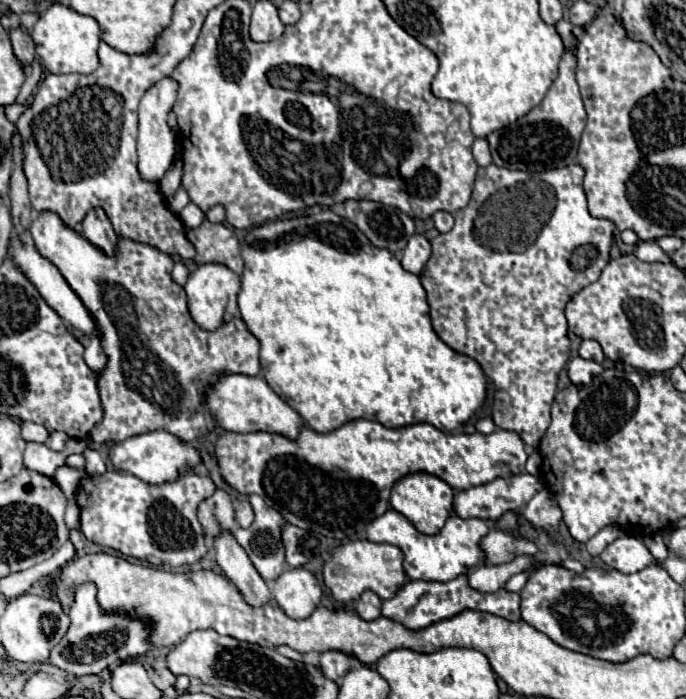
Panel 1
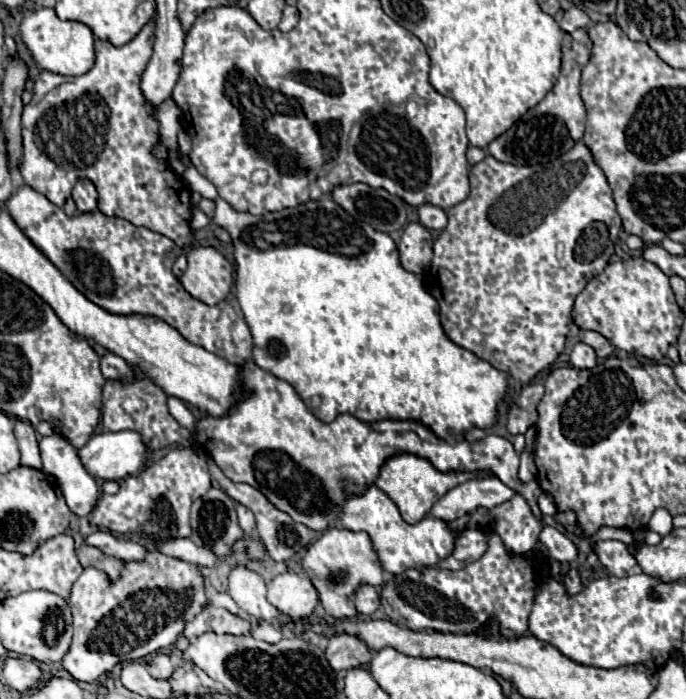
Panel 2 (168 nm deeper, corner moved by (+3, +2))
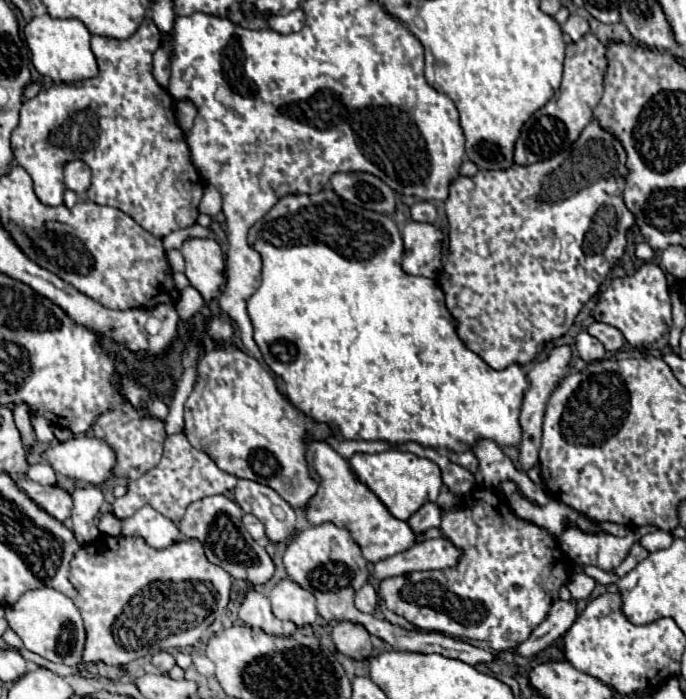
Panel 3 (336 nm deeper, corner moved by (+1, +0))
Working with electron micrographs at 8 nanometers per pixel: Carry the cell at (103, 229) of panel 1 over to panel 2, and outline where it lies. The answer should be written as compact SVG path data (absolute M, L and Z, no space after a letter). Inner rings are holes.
M80 178L72 190L72 198L78 206L78 212L88 212L88 210L96 210L96 200L98 200L98 194L96 194L96 188L94 184L88 180L88 178Z

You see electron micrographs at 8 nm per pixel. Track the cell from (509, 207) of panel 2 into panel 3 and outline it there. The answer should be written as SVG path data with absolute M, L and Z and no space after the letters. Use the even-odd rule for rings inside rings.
M590 122L584 132L580 134L580 138L574 142L574 146L570 148L568 154L562 156L554 156L530 166L520 166L520 164L512 164L506 170L480 170L476 176L460 176L452 186L450 186L450 196L444 202L446 208L446 216L450 222L448 228L448 258L444 262L444 272L438 278L438 284L446 296L446 306L448 312L452 314L454 322L456 322L456 332L460 336L460 340L472 350L476 352L482 360L488 362L488 366L492 366L494 370L504 370L512 364L518 366L526 366L530 364L546 346L546 342L562 338L564 334L568 334L570 326L574 324L574 318L578 316L580 308L596 296L600 284L604 282L606 274L612 270L614 260L620 260L626 248L626 232L628 228L634 224L634 216L630 214L630 210L624 206L622 200L622 190L624 190L624 174L626 174L626 152L622 148L622 144L608 134L606 130L602 130L596 122Z

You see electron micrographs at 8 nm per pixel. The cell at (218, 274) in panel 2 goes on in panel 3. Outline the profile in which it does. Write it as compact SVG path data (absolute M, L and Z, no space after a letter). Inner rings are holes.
M192 238L180 248L186 260L186 276L190 284L202 294L206 302L220 296L220 288L226 282L226 260L222 248L212 238Z

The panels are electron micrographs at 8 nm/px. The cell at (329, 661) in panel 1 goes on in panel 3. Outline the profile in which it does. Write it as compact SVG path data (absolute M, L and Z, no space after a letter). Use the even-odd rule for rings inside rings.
M338 622L332 630L332 640L336 644L336 650L352 660L366 660L372 652L370 634L360 624Z

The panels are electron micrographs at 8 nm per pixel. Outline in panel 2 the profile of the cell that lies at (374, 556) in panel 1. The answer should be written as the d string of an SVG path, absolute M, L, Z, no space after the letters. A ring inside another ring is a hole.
M328 528L316 542L308 544L302 558L302 568L318 590L324 610L336 620L358 618L358 610L354 608L354 596L358 586L366 583L381 587L384 584L383 569L380 568L376 552L372 550L368 534L352 532L346 528Z

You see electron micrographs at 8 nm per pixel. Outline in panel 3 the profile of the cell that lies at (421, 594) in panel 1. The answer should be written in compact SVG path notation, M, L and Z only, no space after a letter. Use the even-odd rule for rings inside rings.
M444 486L436 502L444 508L452 506L452 510L442 516L440 530L454 544L462 546L464 554L458 566L448 570L410 572L404 576L386 578L378 588L378 596L384 600L388 610L406 618L406 622L414 624L416 630L440 632L460 640L486 640L492 650L516 648L528 640L532 630L546 618L552 602L558 598L560 586L568 582L572 566L570 558L558 548L556 538L550 536L544 528L514 516L500 490L478 486L470 496L458 498Z

